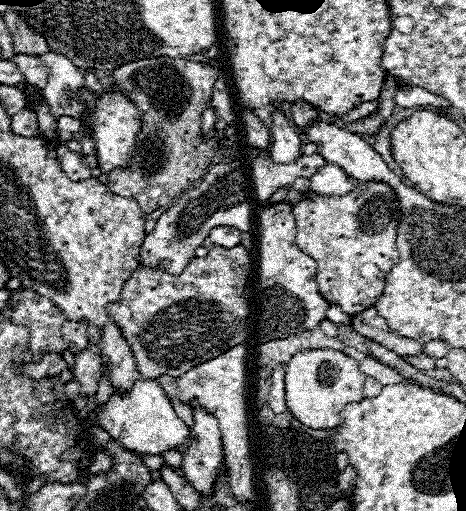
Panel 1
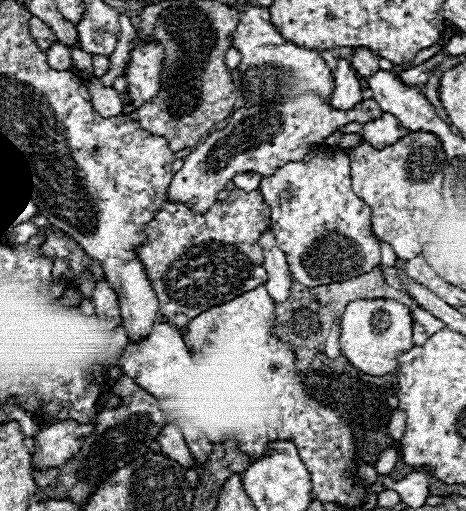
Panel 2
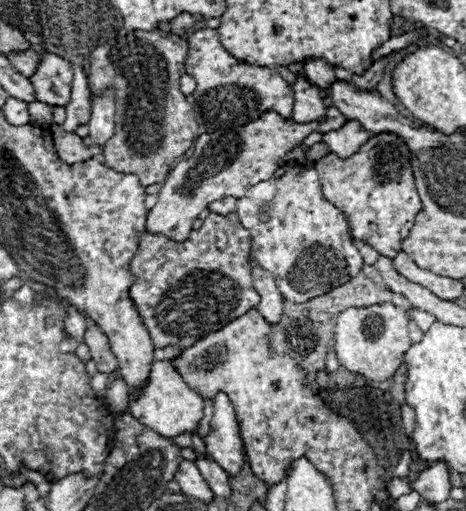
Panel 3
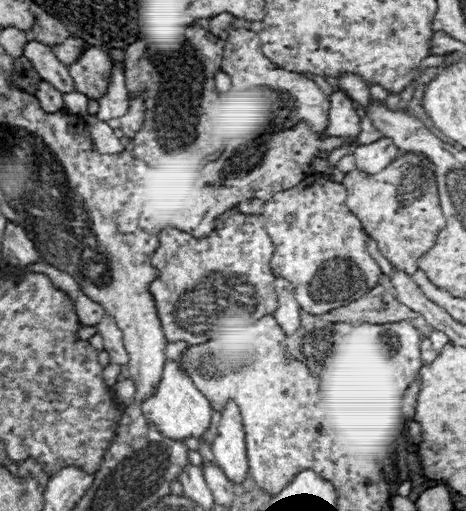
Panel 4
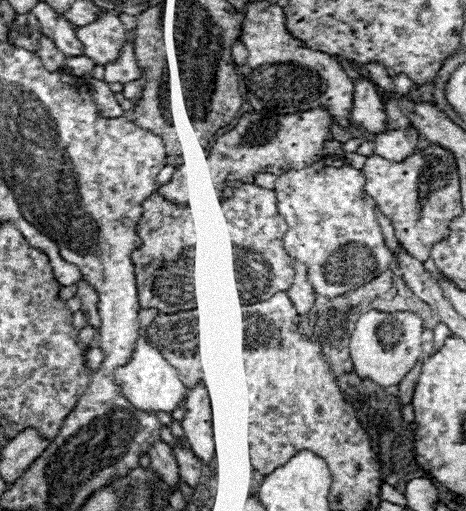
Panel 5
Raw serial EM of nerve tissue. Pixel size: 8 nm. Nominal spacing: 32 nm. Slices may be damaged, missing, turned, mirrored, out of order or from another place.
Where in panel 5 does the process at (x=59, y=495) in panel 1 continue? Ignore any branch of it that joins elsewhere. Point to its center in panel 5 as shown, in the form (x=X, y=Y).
(x=28, y=446)

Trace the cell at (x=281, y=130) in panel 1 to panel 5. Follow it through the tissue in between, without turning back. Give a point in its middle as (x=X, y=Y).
(x=369, y=110)

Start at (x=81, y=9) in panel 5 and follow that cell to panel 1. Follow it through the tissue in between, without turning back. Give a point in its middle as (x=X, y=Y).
(x=36, y=75)

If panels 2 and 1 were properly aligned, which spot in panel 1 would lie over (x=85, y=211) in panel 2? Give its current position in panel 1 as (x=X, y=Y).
(x=61, y=275)

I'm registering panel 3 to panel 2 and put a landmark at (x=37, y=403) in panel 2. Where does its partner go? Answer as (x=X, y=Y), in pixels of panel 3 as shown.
(x=47, y=458)

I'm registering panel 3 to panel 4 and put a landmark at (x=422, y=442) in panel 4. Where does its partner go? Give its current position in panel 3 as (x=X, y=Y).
(x=417, y=422)

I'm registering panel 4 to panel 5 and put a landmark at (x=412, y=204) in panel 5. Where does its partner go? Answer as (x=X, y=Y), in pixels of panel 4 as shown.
(x=392, y=216)

